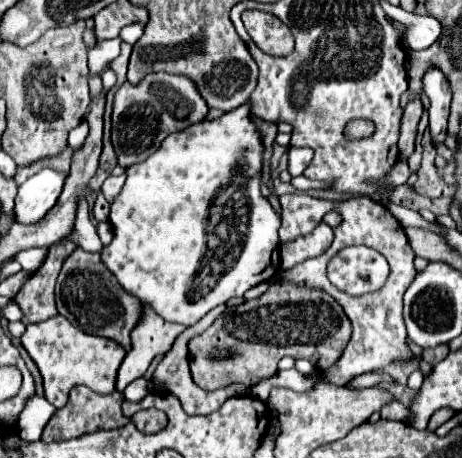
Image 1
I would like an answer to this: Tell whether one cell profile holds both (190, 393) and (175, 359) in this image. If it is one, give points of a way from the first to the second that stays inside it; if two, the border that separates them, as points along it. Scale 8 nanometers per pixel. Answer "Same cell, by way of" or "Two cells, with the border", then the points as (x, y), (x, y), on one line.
Same cell, by way of (183, 368)

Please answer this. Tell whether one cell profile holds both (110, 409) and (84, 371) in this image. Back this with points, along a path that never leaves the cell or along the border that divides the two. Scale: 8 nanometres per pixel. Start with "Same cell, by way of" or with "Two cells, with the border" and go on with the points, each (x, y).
Two cells, with the border (57, 409), (63, 408), (67, 404), (70, 392), (76, 386), (85, 386), (98, 394), (105, 395), (113, 394), (117, 391)

